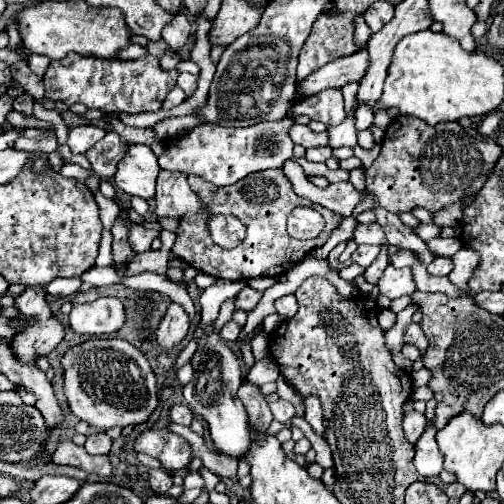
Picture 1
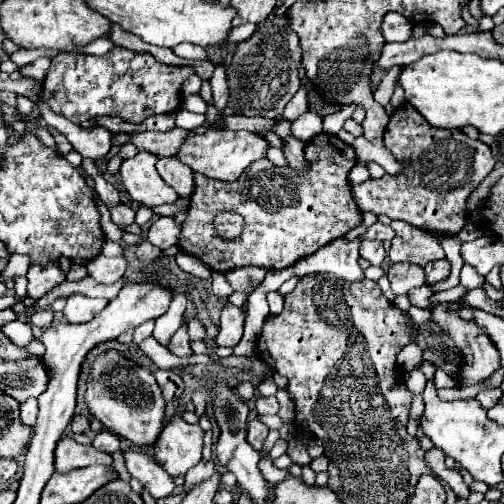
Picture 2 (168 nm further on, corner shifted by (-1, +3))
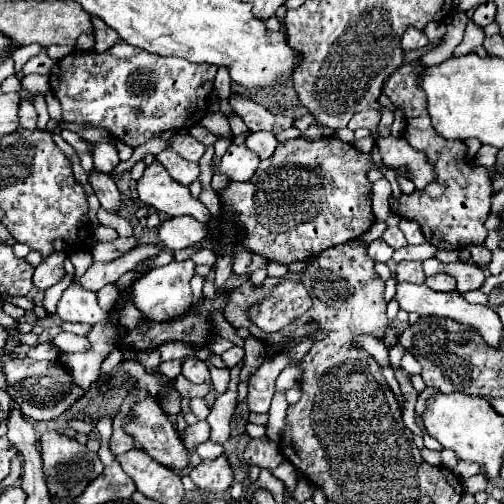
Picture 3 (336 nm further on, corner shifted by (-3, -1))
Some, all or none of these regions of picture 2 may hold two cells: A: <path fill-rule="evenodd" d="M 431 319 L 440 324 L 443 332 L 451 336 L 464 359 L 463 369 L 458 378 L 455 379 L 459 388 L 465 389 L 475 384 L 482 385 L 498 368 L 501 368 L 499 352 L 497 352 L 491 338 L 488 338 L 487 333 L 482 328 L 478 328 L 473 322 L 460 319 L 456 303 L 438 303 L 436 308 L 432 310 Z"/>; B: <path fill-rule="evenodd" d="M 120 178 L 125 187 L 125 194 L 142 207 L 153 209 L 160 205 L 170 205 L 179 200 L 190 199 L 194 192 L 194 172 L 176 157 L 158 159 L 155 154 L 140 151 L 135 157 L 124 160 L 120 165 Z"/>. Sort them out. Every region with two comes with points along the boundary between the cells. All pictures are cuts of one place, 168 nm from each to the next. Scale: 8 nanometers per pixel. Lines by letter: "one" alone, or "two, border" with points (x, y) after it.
A: one
B: two, border (158, 159), (155, 164), (156, 171), (181, 199)

